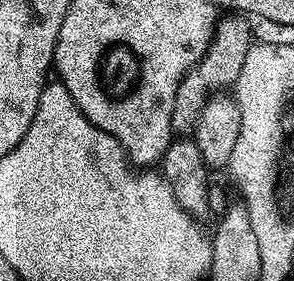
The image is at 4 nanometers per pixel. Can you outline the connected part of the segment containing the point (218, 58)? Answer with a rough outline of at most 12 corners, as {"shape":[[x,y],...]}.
{"shape":[[223,17],[182,77],[172,132],[191,135],[204,104],[229,91],[252,45],[249,21]]}

